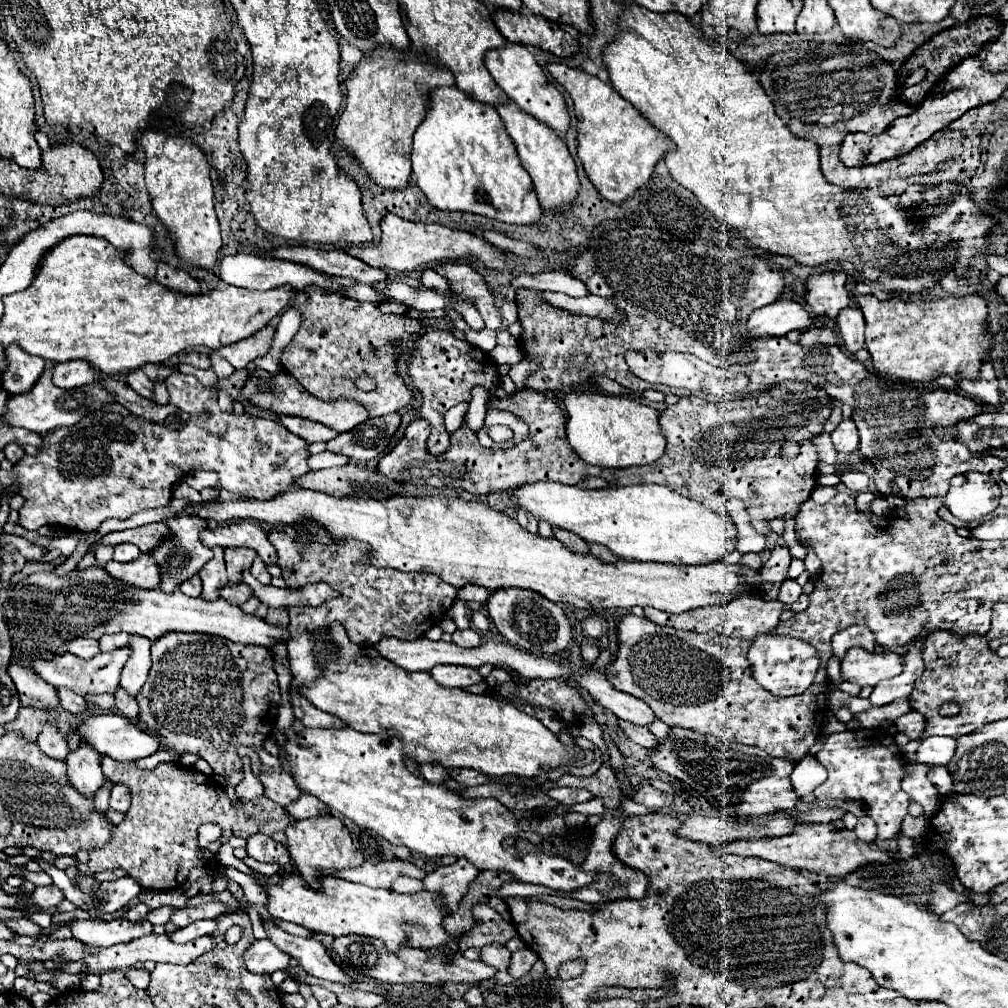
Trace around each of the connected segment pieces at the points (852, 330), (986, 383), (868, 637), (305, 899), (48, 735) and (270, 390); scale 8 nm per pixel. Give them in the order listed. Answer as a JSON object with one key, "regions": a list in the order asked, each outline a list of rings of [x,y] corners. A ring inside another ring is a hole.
{"regions":[[[[846,306],[838,314],[838,332],[848,352],[858,352],[864,348],[864,316],[858,308]]],[[[988,358],[982,360],[982,366],[980,366],[980,374],[978,378],[970,380],[970,378],[960,378],[956,380],[956,384],[972,398],[988,404],[988,406],[994,406],[998,408],[1000,406],[1000,394],[998,394],[998,380],[996,380],[996,374],[994,374],[994,368],[992,368],[992,362]]],[[[850,626],[842,632],[838,632],[834,638],[832,638],[832,648],[834,648],[834,656],[838,656],[842,660],[844,652],[852,646],[862,646],[866,650],[874,650],[876,648],[876,638],[874,638],[874,632],[870,632],[870,628],[866,626]]],[[[298,872],[284,876],[274,874],[270,878],[258,876],[258,882],[268,894],[266,910],[270,912],[270,916],[300,924],[312,932],[330,936],[360,934],[380,938],[392,952],[400,948],[406,934],[410,934],[408,946],[412,948],[432,948],[450,942],[450,936],[442,928],[442,918],[446,916],[446,912],[438,906],[440,900],[434,892],[425,890],[418,894],[396,894],[394,890],[376,890],[334,876],[324,876],[324,880],[320,880],[320,888],[316,890]]],[[[50,722],[44,724],[38,736],[38,746],[46,756],[52,756],[52,758],[66,758],[66,754],[70,752],[66,736],[58,730],[56,724],[50,724]]],[[[256,368],[256,370],[250,374],[250,378],[248,378],[246,388],[242,390],[242,394],[244,394],[254,406],[272,410],[274,414],[302,416],[302,418],[308,418],[308,420],[326,424],[328,428],[332,428],[332,430],[336,430],[336,432],[348,432],[348,430],[352,430],[354,426],[362,424],[362,422],[368,418],[366,408],[364,408],[362,404],[358,404],[356,400],[350,400],[350,398],[338,398],[338,400],[332,400],[332,402],[320,400],[320,398],[312,396],[310,392],[306,392],[306,390],[302,388],[302,384],[300,384],[296,378],[288,376],[286,372],[280,372],[280,374],[272,376],[270,372]]]]}

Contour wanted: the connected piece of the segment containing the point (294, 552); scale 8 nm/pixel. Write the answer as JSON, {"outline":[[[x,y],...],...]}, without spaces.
{"outline":[[[304,520],[296,522],[292,526],[276,526],[268,532],[270,544],[276,548],[278,554],[278,566],[282,568],[282,578],[286,580],[286,586],[306,586],[306,584],[316,584],[316,582],[326,582],[330,587],[340,592],[338,598],[328,600],[326,604],[320,604],[316,608],[288,608],[290,614],[290,638],[288,638],[288,656],[290,656],[290,672],[294,676],[294,686],[298,684],[308,684],[320,676],[320,670],[316,668],[316,655],[326,652],[326,647],[322,642],[314,640],[311,633],[314,630],[328,628],[334,620],[342,622],[346,632],[352,632],[352,640],[356,644],[377,643],[384,636],[392,636],[398,640],[418,640],[420,636],[426,634],[432,626],[436,626],[448,612],[448,608],[454,604],[458,590],[450,584],[444,584],[440,576],[432,574],[404,574],[396,572],[390,568],[376,568],[370,562],[370,546],[352,540],[352,538],[334,538],[330,532],[322,526],[316,524],[314,520]]]}

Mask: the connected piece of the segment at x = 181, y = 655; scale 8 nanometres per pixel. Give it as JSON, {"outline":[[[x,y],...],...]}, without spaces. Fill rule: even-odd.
{"outline":[[[166,632],[152,644],[152,668],[136,700],[140,706],[138,718],[164,740],[166,748],[178,754],[200,754],[216,774],[230,776],[242,768],[236,750],[240,746],[262,748],[266,740],[264,732],[272,732],[278,710],[274,702],[280,700],[280,690],[268,648],[236,644],[226,638],[198,632]]]}

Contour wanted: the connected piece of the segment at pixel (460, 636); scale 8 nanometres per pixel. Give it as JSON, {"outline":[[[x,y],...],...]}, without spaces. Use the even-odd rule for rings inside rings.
{"outline":[[[466,628],[466,630],[456,630],[452,634],[452,642],[460,648],[476,648],[480,646],[480,636],[472,630],[472,628]]]}

